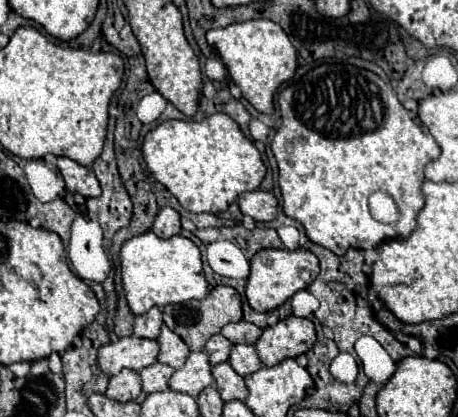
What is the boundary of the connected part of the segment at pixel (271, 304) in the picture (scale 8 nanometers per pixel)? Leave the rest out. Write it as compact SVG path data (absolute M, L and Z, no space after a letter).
M259 250L251 258L251 274L247 278L247 302L255 312L271 312L289 300L295 292L307 288L319 274L319 260L309 250Z

